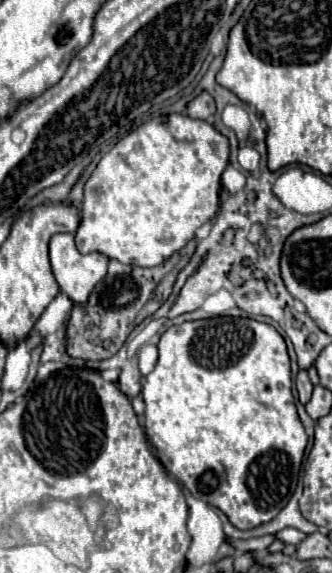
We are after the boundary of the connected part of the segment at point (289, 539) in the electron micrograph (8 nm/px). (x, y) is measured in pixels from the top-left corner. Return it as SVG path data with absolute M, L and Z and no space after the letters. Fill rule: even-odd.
M282 529L276 533L276 539L284 541L284 543L292 543L292 545L298 545L304 537L306 537L306 533L302 533L298 529Z

